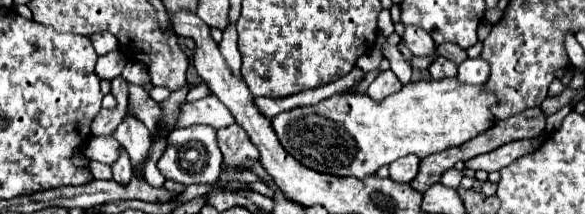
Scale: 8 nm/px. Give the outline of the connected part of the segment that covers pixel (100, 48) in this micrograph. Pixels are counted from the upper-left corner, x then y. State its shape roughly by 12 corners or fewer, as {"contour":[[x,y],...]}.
{"contour":[[108,31],[90,35],[100,55],[118,49],[118,41]]}

